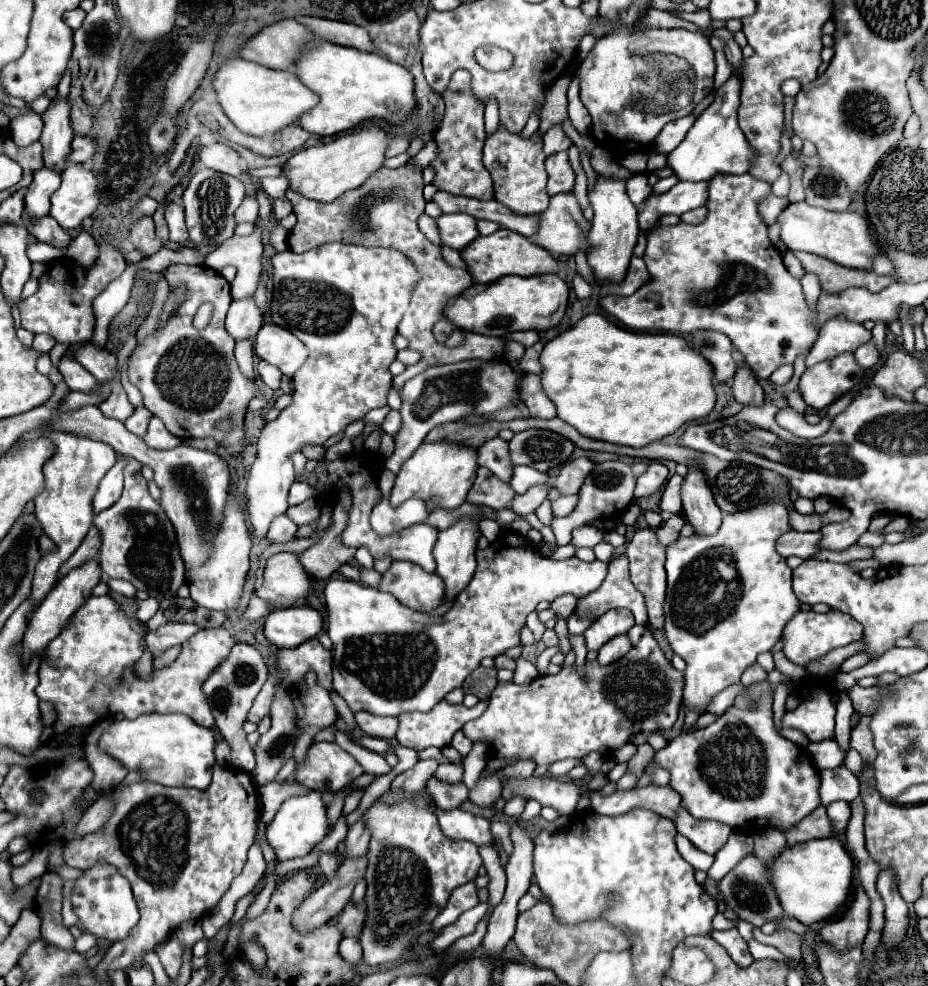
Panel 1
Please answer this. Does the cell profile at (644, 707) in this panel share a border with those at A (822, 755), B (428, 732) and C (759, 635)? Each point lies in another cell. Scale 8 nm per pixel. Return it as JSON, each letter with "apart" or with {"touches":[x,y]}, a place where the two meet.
{"A":"apart","B":{"touches":[476,717]},"C":{"touches":[683,686]}}

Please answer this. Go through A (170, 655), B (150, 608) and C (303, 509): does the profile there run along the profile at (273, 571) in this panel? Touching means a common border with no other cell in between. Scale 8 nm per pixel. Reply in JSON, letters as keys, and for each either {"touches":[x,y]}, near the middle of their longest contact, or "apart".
{"A":"apart","B":"apart","C":"apart"}

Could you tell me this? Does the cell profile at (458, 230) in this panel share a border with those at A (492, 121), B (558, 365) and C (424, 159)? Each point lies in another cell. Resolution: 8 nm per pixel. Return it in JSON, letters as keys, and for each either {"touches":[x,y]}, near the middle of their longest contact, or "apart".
{"A":"apart","B":"apart","C":"apart"}

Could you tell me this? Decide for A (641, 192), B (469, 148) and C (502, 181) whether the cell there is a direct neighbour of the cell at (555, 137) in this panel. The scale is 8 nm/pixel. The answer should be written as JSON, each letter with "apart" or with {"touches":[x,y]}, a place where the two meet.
{"A":"apart","B":"apart","C":{"touches":[542,146]}}

